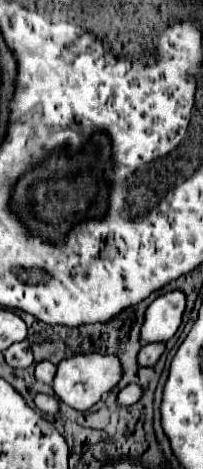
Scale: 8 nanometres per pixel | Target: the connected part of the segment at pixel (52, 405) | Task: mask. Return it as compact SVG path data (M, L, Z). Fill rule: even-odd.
M38 393L34 397L36 401L36 407L42 411L42 413L50 413L50 415L56 415L60 411L60 401L56 397L50 397L50 395L42 395Z

